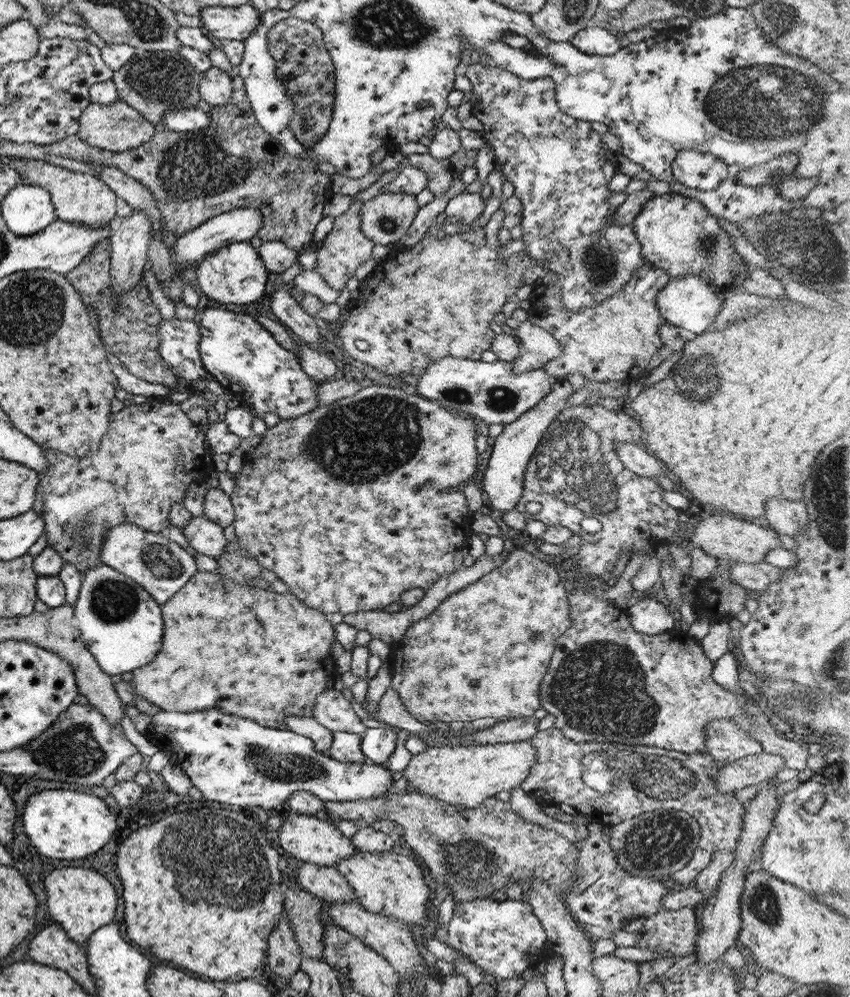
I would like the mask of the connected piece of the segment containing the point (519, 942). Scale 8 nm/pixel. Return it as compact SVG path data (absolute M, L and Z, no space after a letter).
M490 897L455 902L446 933L447 946L457 949L495 980L519 976L528 966L533 967L547 950L547 937L532 908L513 899L497 901Z

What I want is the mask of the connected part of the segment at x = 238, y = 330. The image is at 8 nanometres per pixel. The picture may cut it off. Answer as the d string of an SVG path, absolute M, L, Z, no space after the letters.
M207 307L201 316L201 320L199 320L199 324L201 326L198 353L203 368L242 406L255 412L257 418L262 419L267 412L273 412L273 414L277 414L280 420L289 420L306 412L311 412L318 406L316 392L319 384L311 380L301 370L298 358L291 351L281 348L273 336L253 319L253 316L233 313L219 307Z

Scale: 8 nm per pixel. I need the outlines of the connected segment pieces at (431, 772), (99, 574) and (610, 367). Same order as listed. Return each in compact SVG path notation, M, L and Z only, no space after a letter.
M529 739L469 746L441 744L426 747L421 753L411 755L407 767L402 770L402 776L407 779L413 792L427 794L445 804L471 809L501 791L519 787L530 774L530 768L536 762L536 754L536 748Z
M101 563L84 570L80 589L72 606L73 616L85 650L105 674L116 677L145 666L161 650L162 616L160 604L135 583Z
M650 264L641 265L615 295L604 298L589 308L571 312L565 310L558 287L557 274L540 274L529 296L527 320L549 331L561 345L561 352L546 362L543 369L556 380L565 380L568 374L582 374L586 382L620 380L627 384L639 374L657 368L663 361L658 350L663 346L658 329L664 324L659 316L656 296L671 277Z

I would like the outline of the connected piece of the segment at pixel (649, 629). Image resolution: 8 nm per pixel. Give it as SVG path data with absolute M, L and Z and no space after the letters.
M646 595L639 596L633 606L626 608L626 613L631 626L641 634L656 635L676 629L676 613Z

